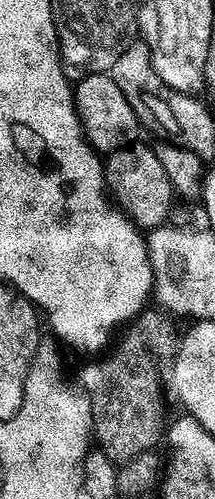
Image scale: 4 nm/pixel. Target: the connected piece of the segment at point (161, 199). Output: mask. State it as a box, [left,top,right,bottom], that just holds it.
[105,144,173,228]

